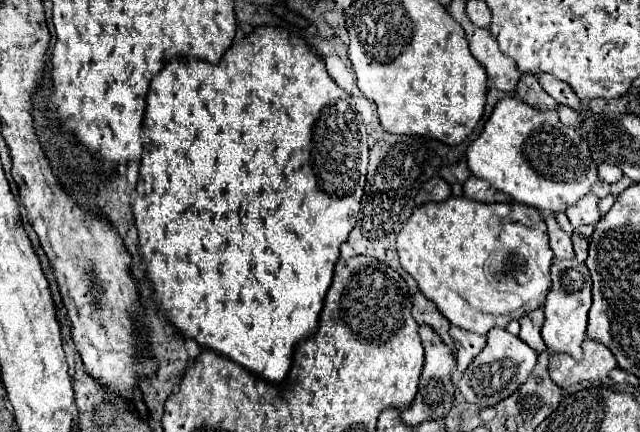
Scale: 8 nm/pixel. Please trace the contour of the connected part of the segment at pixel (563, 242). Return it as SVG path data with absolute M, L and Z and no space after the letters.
M552 215L546 217L546 225L548 225L548 235L550 235L550 249L554 251L556 259L572 259L574 249L572 249L570 235L560 229L560 225L556 223Z

